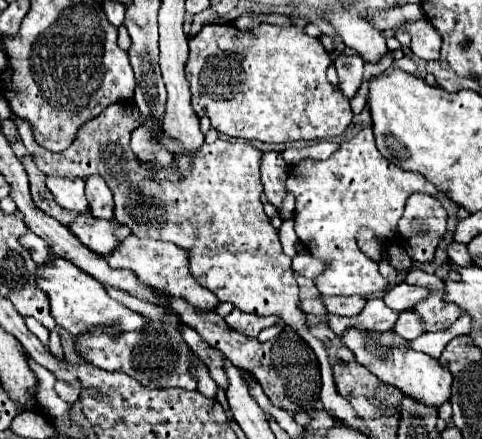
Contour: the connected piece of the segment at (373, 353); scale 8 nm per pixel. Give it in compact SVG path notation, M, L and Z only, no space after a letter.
M351 327L349 331L345 331L339 337L345 341L345 347L357 357L357 363L365 365L383 383L397 387L405 395L419 399L425 405L433 405L433 407L439 407L443 401L447 401L451 397L453 377L451 377L449 369L445 369L445 365L439 359L429 357L427 353L409 349L407 341L403 337L397 337L393 331L365 333L363 329Z

